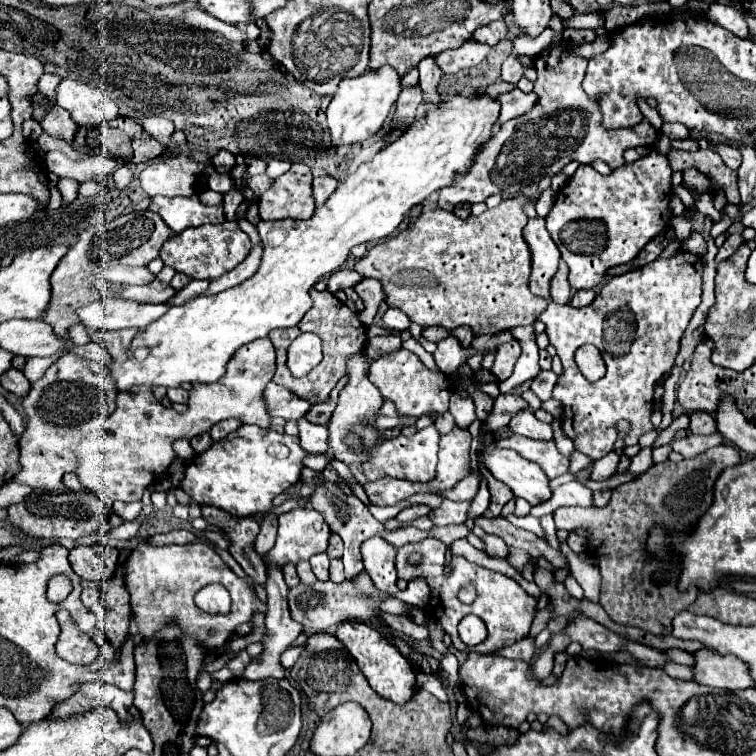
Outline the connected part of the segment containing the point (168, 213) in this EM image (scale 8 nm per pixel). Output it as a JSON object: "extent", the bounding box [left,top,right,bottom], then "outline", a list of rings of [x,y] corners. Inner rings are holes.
{"extent":[149,196,225,234],"outline":[[[153,196],[149,210],[159,214],[163,222],[175,232],[181,234],[185,228],[195,228],[203,224],[215,224],[225,220],[223,206],[207,206],[199,196]]]}

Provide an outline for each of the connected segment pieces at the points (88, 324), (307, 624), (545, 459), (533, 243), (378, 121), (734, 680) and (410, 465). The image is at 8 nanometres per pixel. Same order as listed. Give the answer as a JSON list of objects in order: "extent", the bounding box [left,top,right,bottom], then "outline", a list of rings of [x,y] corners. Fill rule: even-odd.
[{"extent":[77,300,171,330],"outline":[[[97,300],[93,304],[81,306],[77,316],[87,330],[121,330],[121,328],[143,328],[163,316],[171,304],[147,304],[135,300]]]},{"extent":[289,572,387,632],"outline":[[[367,572],[359,578],[359,584],[335,584],[331,580],[327,582],[315,582],[315,584],[297,584],[289,590],[289,610],[291,618],[299,622],[303,628],[311,632],[333,632],[339,624],[339,620],[373,620],[379,612],[375,612],[375,604],[371,604],[371,596],[387,596],[385,592],[379,592],[375,586],[371,586],[371,580],[367,580]]]},{"extent":[495,434,569,478],"outline":[[[511,434],[509,438],[497,440],[495,446],[511,448],[511,450],[519,452],[523,458],[527,458],[531,462],[537,462],[545,470],[545,474],[549,478],[561,476],[569,468],[569,458],[563,456],[557,450],[555,442],[539,442],[539,440],[531,440],[531,438],[519,436],[519,434]]]},{"extent":[523,218,561,298],"outline":[[[531,218],[523,230],[523,236],[531,248],[533,258],[533,272],[531,272],[531,290],[537,296],[549,298],[549,280],[557,272],[557,264],[561,260],[559,248],[555,246],[553,238],[545,228],[543,218]]]},{"extent":[327,68,401,150],"outline":[[[379,68],[379,72],[367,72],[353,80],[341,80],[337,92],[333,94],[331,104],[327,106],[331,148],[337,150],[341,146],[359,144],[377,134],[399,94],[401,94],[401,80],[399,76],[395,76],[393,68]]]},{"extent":[695,650,755,690],"outline":[[[715,650],[695,652],[695,680],[705,686],[723,688],[723,690],[745,690],[755,688],[755,680],[749,672],[749,666],[737,656],[721,656]]]},{"extent":[363,424,439,482],"outline":[[[431,424],[425,430],[419,430],[413,436],[395,436],[391,440],[385,440],[381,444],[377,444],[375,448],[371,448],[369,452],[369,460],[363,462],[363,474],[369,482],[379,480],[383,476],[393,476],[393,478],[401,478],[401,480],[409,480],[409,482],[431,482],[435,478],[435,466],[437,466],[437,450],[439,450],[439,432],[437,428]]]}]

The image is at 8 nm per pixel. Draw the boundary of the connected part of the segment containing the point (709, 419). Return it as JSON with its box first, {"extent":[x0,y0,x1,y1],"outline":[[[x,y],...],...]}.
{"extent":[689,412,717,434],"outline":[[[693,412],[691,416],[691,426],[689,430],[693,434],[715,434],[717,426],[715,426],[715,418],[707,412]]]}

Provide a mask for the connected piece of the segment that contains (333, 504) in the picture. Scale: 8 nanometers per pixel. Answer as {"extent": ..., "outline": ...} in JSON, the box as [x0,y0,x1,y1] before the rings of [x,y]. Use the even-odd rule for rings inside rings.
{"extent":[311,482,383,580],"outline":[[[329,482],[329,484],[319,484],[319,486],[317,486],[317,490],[315,490],[313,496],[311,496],[311,506],[325,516],[327,524],[331,526],[331,530],[333,530],[335,534],[339,534],[341,540],[343,540],[343,544],[345,544],[345,552],[343,552],[343,558],[341,558],[343,564],[345,564],[345,578],[347,578],[347,580],[357,578],[357,576],[363,572],[363,562],[361,562],[359,546],[361,546],[367,538],[371,538],[371,536],[375,536],[377,532],[381,532],[381,530],[383,530],[383,524],[373,518],[373,514],[369,512],[369,508],[367,508],[357,496],[347,496],[347,494],[343,494],[333,482]]]}

